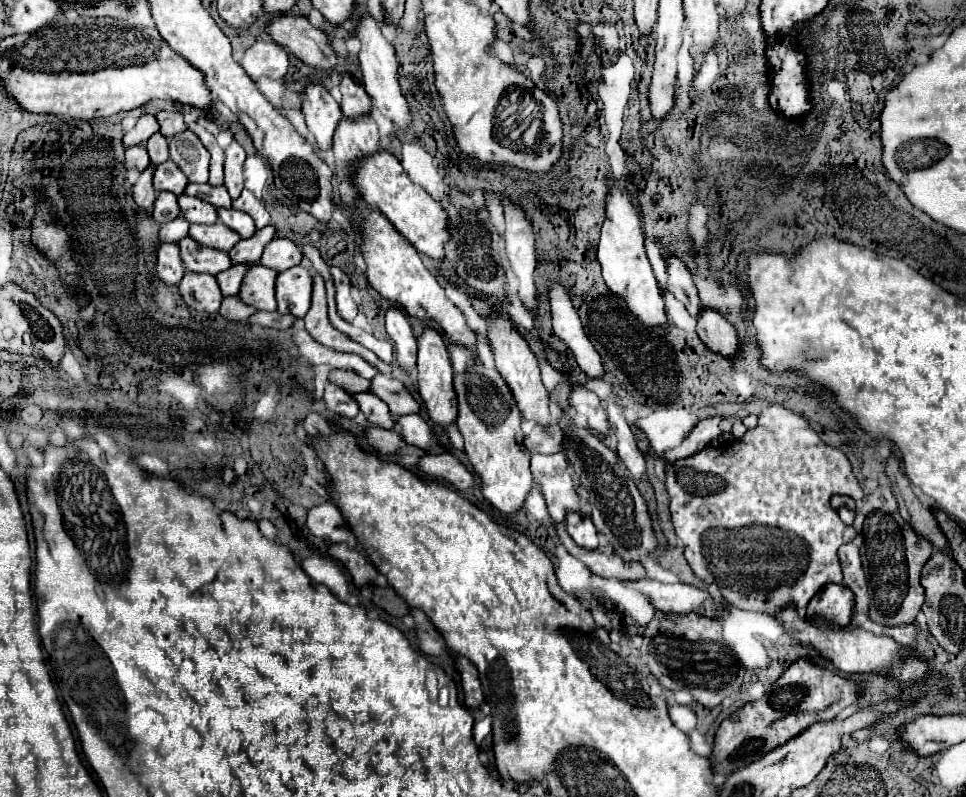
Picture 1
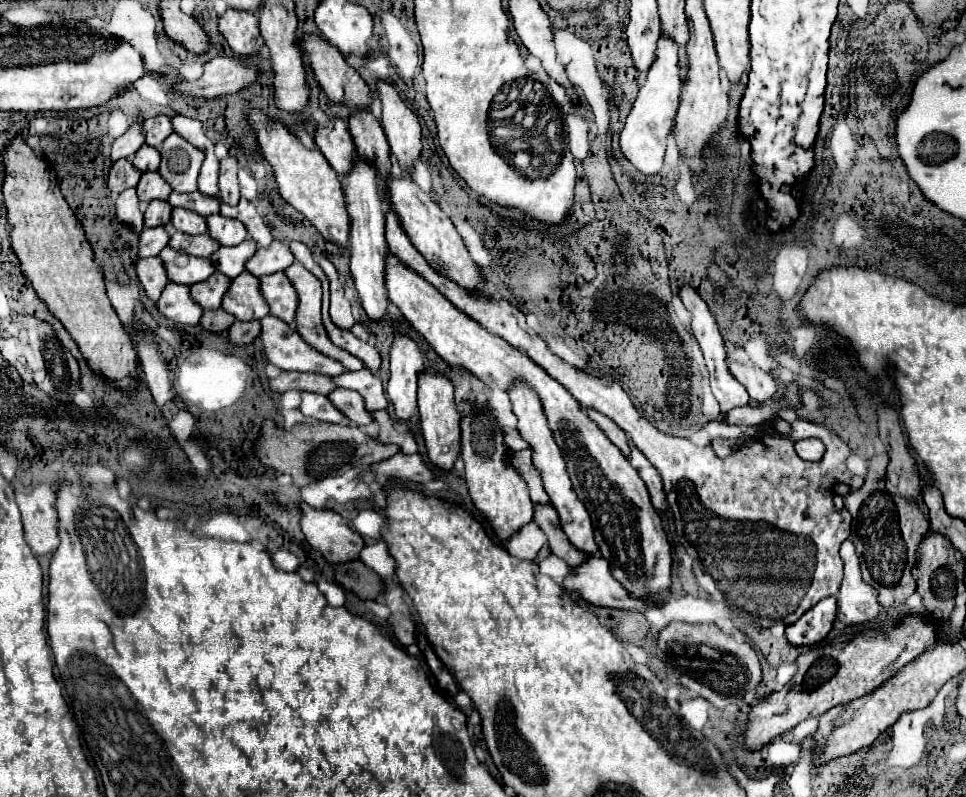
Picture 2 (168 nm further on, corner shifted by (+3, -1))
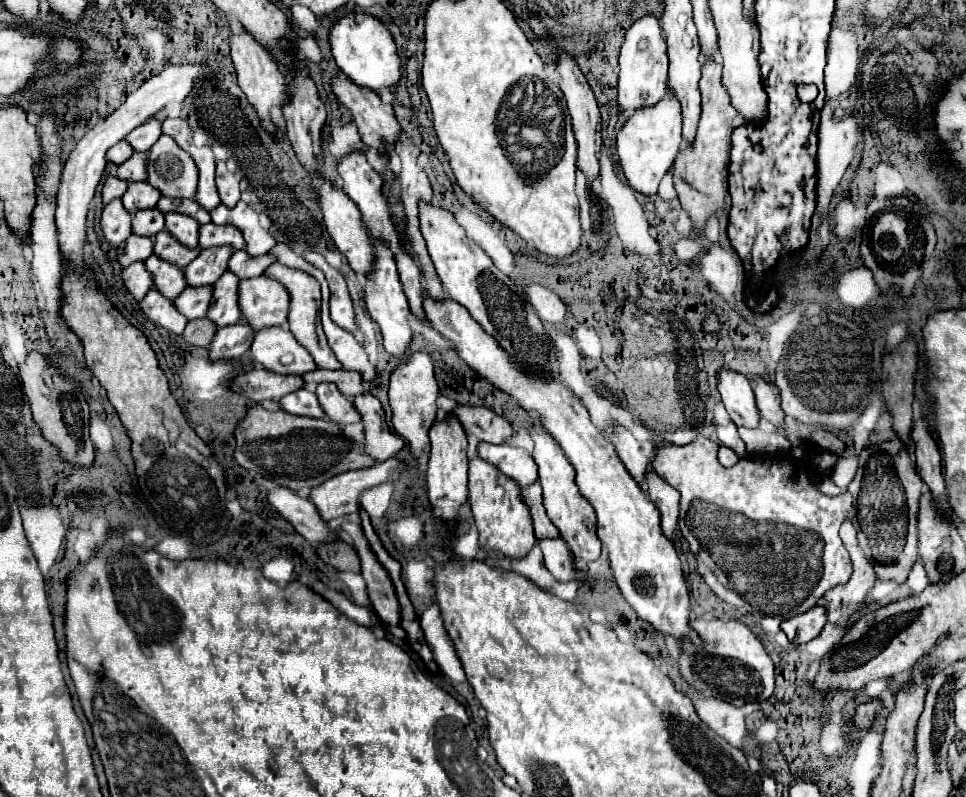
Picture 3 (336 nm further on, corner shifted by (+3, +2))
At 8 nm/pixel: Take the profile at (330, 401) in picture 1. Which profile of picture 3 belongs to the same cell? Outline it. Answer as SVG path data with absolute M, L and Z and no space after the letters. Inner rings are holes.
M305 387L285 395L279 399L279 405L283 411L291 415L305 415L305 417L315 417L315 419L325 419L325 413L317 401L317 395Z

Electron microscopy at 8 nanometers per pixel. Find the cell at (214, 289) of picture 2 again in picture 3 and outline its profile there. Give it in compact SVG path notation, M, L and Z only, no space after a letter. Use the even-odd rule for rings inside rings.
M187 287L177 299L173 299L175 309L185 315L189 321L205 317L209 309L211 287Z

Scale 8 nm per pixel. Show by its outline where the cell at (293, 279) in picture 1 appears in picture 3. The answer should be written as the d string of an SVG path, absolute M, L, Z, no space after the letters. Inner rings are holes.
M269 277L243 279L239 281L239 309L243 321L249 323L255 331L273 325L285 325L289 293L279 285L279 281Z

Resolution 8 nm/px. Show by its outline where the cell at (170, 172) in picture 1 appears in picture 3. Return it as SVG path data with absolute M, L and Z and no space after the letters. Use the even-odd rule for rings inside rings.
M139 181L139 183L131 183L129 189L125 191L125 195L121 197L123 207L133 215L141 209L149 209L159 201L161 193L157 189L153 189L149 183Z

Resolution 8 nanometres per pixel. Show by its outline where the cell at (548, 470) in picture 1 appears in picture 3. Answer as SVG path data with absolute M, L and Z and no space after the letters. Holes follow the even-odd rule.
M479 443L479 457L495 465L519 487L529 487L531 483L537 481L537 465L525 449L517 449L509 445Z

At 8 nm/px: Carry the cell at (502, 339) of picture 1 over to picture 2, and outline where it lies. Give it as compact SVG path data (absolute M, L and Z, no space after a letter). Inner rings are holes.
M513 384L513 388L509 388L509 398L511 398L511 406L513 406L513 414L517 416L519 424L517 430L521 432L521 436L525 440L529 440L531 450L533 450L533 462L535 468L541 472L543 484L545 484L545 492L551 498L551 506L557 510L559 514L559 522L563 532L567 534L569 542L579 548L585 554L593 554L597 550L597 544L593 540L593 526L591 526L591 518L589 512L585 510L583 502L577 498L577 494L571 488L571 480L567 476L565 470L565 458L559 450L559 446L553 440L553 432L549 432L549 424L545 420L545 412L541 412L541 400L537 400L537 392L533 392L533 388L529 388L529 384Z

